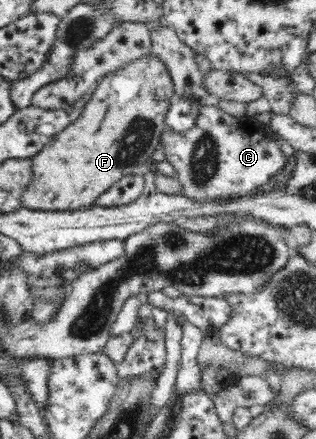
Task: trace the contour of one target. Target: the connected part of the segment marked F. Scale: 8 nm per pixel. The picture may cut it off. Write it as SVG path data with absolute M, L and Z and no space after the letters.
M153 53L106 73L94 85L78 119L31 158L33 179L19 195L23 207L40 211L86 208L122 177L138 173L161 149L166 115L174 97L172 76Z

